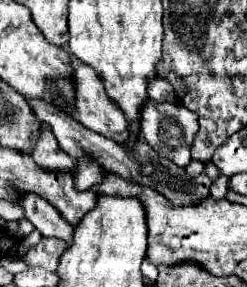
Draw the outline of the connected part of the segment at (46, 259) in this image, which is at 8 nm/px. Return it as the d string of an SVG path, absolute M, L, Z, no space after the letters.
M43 239L39 245L29 249L29 253L25 255L23 261L29 267L43 267L47 271L57 271L59 257L63 255L65 249L67 249L67 245L63 245L61 239Z

